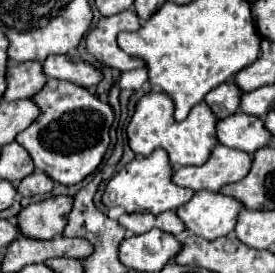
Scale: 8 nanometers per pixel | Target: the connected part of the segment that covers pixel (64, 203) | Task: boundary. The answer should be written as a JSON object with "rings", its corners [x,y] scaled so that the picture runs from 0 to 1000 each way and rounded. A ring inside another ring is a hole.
{"rings":[[[182,718],[153,740],[80,762],[73,784],[58,791],[65,806],[58,828],[73,857],[95,872],[182,879],[225,857],[255,762],[262,762],[255,718]]]}

